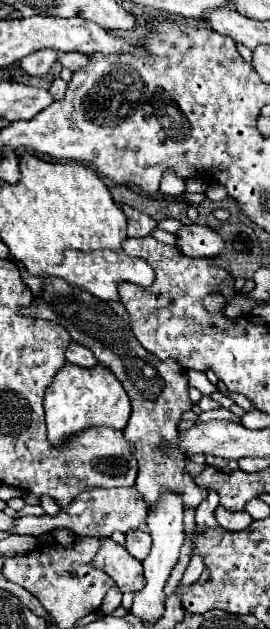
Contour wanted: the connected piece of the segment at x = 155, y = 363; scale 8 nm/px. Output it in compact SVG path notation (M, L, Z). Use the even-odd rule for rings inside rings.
M63 279L43 281L43 295L33 301L31 309L25 309L23 313L63 325L71 333L73 341L89 347L95 353L97 361L111 369L111 373L123 383L127 395L131 397L131 417L123 433L135 445L135 459L139 461L135 489L139 491L141 499L147 505L153 505L159 501L161 489L167 489L181 493L185 509L195 511L199 503L207 497L207 489L193 483L193 479L185 471L185 457L177 449L177 423L181 419L181 413L191 409L191 401L187 395L187 375L183 367L173 359L167 359L163 363L155 355L145 351L135 339L131 327L119 315L115 315L111 305L93 297L91 293L71 287ZM161 439L169 441L169 453L157 453L155 447Z

